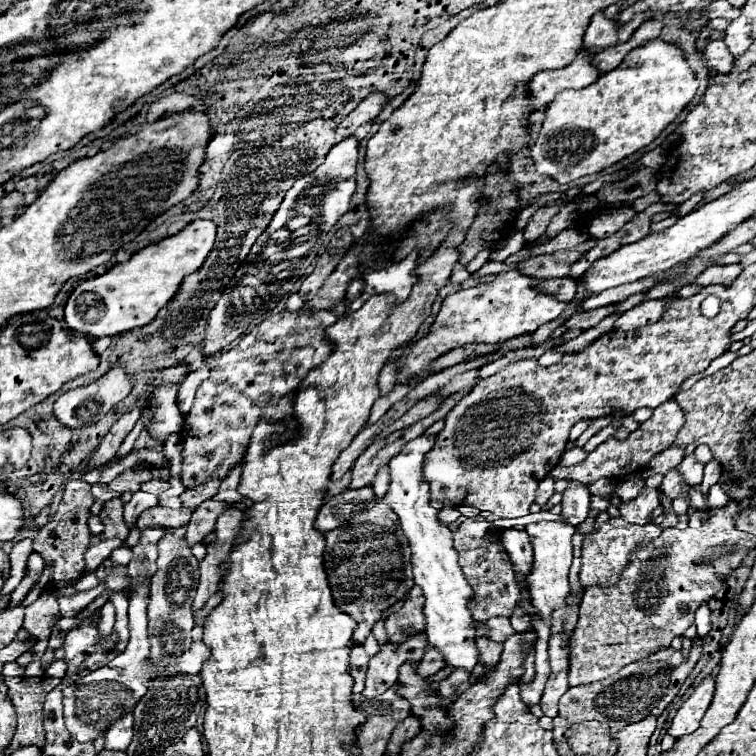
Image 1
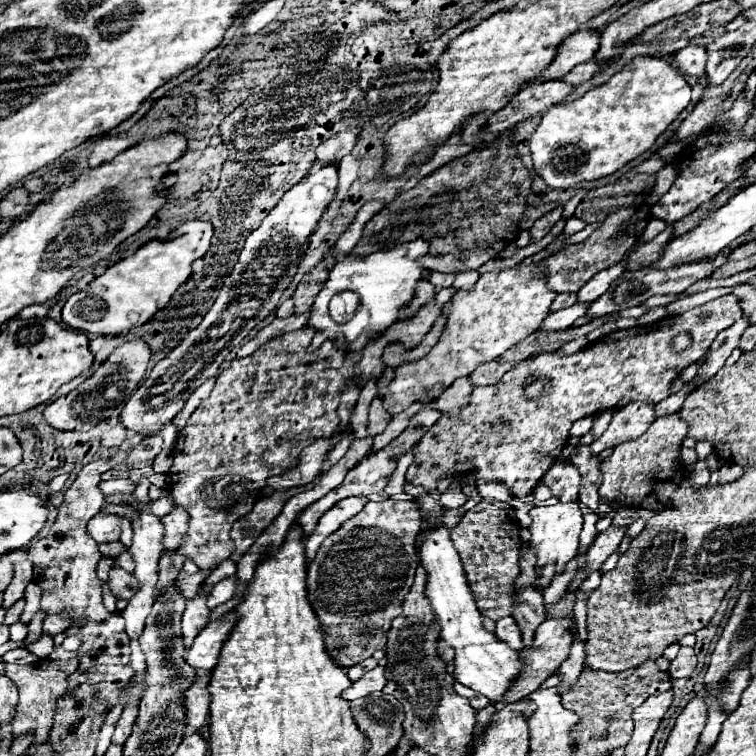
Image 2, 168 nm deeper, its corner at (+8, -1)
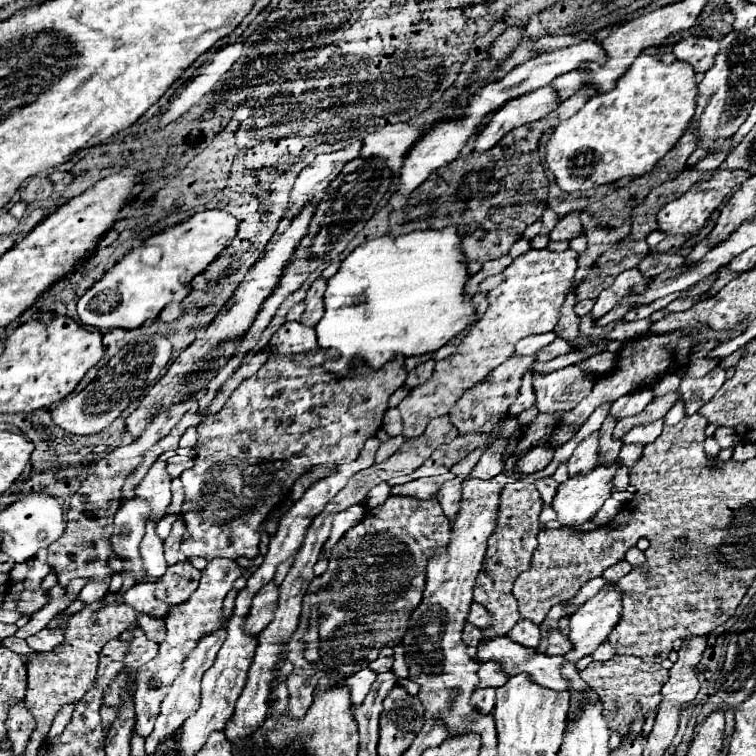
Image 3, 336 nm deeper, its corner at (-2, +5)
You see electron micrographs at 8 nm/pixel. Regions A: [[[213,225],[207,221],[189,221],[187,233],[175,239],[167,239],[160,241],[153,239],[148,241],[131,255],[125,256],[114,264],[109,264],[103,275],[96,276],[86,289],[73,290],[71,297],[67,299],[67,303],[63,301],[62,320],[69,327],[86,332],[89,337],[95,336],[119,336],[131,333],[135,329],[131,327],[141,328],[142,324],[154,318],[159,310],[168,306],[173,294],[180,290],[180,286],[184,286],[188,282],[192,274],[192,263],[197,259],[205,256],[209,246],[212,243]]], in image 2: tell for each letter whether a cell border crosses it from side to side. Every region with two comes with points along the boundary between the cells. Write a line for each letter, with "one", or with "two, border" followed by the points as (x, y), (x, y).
A: one

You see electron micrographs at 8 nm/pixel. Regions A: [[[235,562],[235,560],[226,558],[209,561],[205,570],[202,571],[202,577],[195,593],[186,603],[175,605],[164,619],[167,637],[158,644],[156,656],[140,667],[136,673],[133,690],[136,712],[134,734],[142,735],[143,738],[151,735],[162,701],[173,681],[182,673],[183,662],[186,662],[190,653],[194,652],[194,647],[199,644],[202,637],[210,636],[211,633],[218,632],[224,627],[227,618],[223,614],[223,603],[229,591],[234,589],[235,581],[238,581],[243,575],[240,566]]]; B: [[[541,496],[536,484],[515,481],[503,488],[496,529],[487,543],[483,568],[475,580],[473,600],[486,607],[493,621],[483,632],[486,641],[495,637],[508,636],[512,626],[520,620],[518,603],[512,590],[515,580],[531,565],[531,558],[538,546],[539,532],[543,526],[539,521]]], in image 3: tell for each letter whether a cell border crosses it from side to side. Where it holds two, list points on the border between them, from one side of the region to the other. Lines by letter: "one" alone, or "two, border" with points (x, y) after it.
A: one
B: one

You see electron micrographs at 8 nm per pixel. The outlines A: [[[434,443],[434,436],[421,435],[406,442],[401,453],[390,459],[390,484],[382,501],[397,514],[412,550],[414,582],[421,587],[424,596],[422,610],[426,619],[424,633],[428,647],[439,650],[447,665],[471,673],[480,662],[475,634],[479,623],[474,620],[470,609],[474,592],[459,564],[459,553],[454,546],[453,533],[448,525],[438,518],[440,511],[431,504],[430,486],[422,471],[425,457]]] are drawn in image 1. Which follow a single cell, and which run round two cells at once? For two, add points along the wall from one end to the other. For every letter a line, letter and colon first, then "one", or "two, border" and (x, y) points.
A: one

